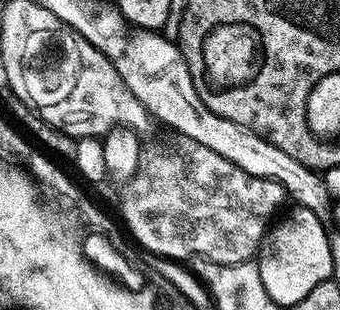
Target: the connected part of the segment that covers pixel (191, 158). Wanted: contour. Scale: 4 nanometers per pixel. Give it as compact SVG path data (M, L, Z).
M196 144L188 148L190 150L186 154L181 150L146 153L137 173L126 183L121 214L129 225L132 241L150 250L150 255L170 260L205 257L207 261L222 266L250 261L261 249L261 240L274 221L273 213L287 202L284 188L275 180L256 178L243 172L243 168L231 164L231 160L223 160L223 156L219 156L219 152L211 152L211 148Z

